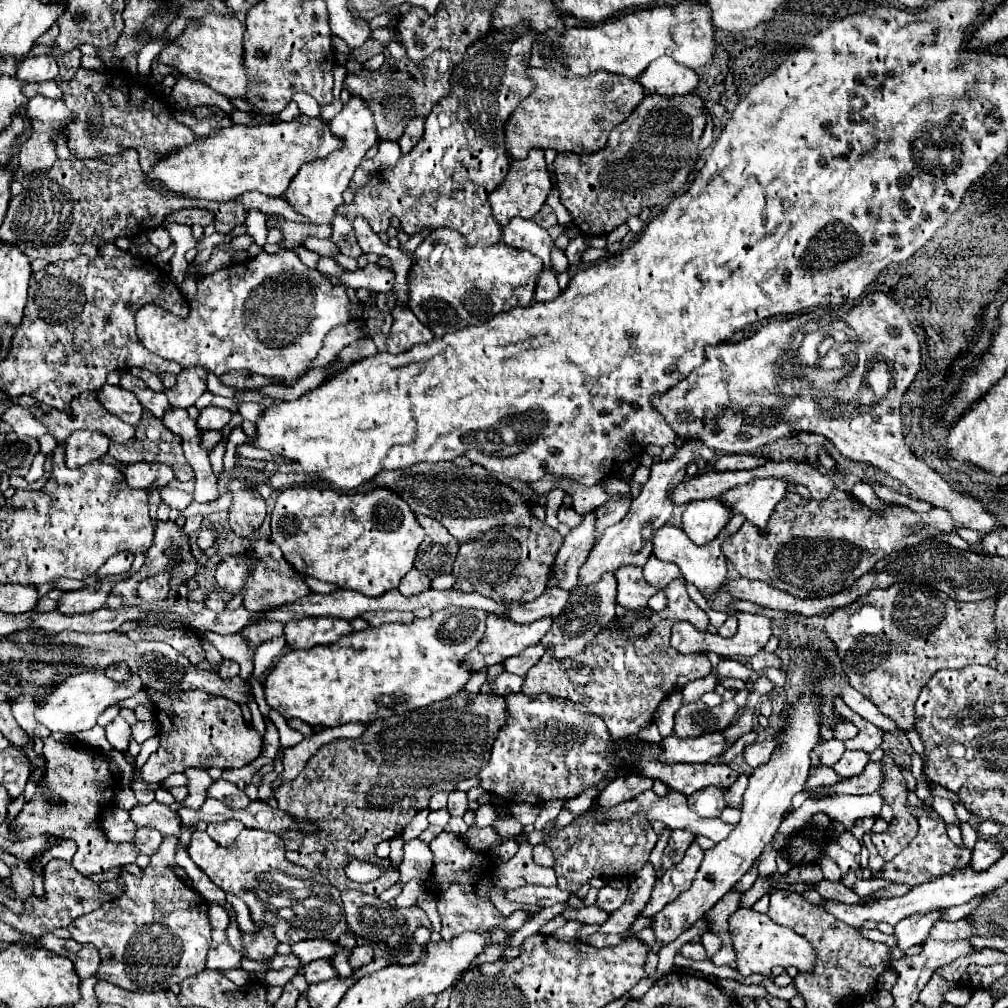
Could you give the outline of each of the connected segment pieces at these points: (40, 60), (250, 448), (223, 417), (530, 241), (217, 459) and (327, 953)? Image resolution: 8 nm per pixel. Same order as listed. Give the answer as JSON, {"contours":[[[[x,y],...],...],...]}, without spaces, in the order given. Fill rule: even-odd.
{"contours":[[[[36,55],[36,57],[26,57],[22,61],[18,75],[22,81],[52,81],[58,75],[58,63],[50,55]]],[[[246,441],[244,445],[240,445],[236,449],[238,455],[242,457],[248,457],[248,459],[268,459],[268,461],[280,461],[280,457],[272,457],[268,451],[262,451],[262,449],[256,449],[250,441]]],[[[204,407],[200,409],[200,415],[196,419],[196,425],[200,431],[206,431],[206,429],[222,429],[228,421],[230,421],[230,411],[228,409],[220,409],[220,407]]],[[[510,219],[506,227],[502,227],[502,241],[506,245],[516,245],[518,249],[528,249],[536,253],[546,267],[550,267],[550,247],[552,239],[544,227],[534,223],[532,219]]],[[[226,437],[216,445],[216,447],[212,447],[212,451],[210,451],[210,463],[212,463],[212,471],[214,471],[214,475],[218,477],[220,473],[222,473],[222,457],[224,457],[224,453],[226,453]]],[[[306,939],[306,941],[298,941],[292,945],[292,955],[296,955],[302,965],[306,965],[306,963],[322,959],[322,957],[326,957],[326,959],[332,957],[334,947],[336,947],[336,943],[330,943],[330,941]]]]}

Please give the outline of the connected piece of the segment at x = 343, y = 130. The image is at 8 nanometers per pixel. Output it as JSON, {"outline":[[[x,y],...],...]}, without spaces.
{"outline":[[[350,97],[350,101],[344,105],[344,109],[330,121],[330,129],[338,137],[344,137],[344,141],[346,141],[344,149],[340,153],[332,153],[332,157],[324,157],[320,161],[312,161],[312,163],[304,165],[300,169],[300,173],[294,175],[294,179],[290,181],[290,185],[284,193],[284,199],[290,203],[290,207],[296,213],[300,213],[302,217],[306,217],[308,223],[314,223],[314,225],[332,223],[334,209],[344,203],[342,193],[348,189],[354,169],[364,159],[366,151],[378,141],[374,113],[362,97]]]}

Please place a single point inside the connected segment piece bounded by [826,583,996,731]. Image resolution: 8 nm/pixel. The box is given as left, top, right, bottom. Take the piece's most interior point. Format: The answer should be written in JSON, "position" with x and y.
{"position":[891,641]}

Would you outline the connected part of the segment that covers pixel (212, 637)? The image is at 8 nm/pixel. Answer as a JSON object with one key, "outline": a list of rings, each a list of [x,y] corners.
{"outline":[[[198,631],[198,633],[206,641],[210,641],[222,653],[222,657],[236,661],[240,665],[240,679],[248,681],[248,677],[252,675],[252,653],[248,653],[248,649],[244,647],[244,639],[238,633],[234,635],[218,635],[212,631]]]}

